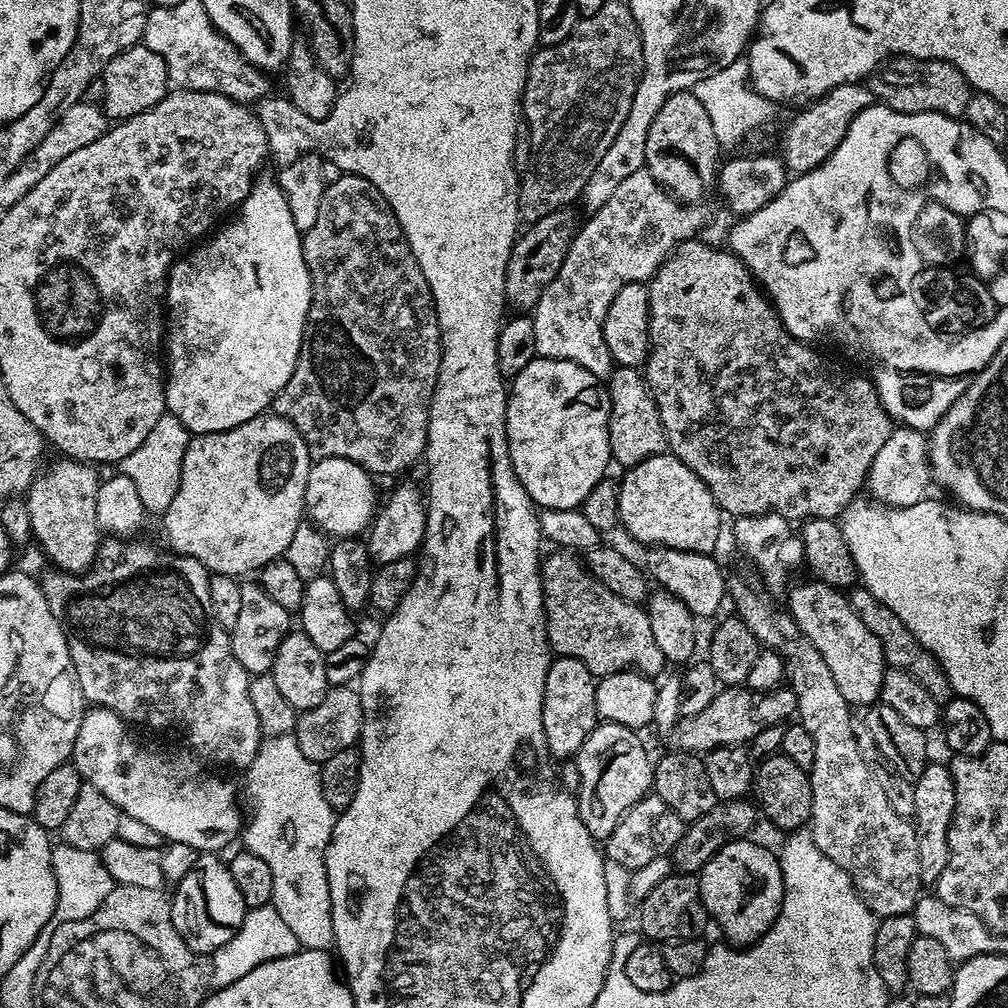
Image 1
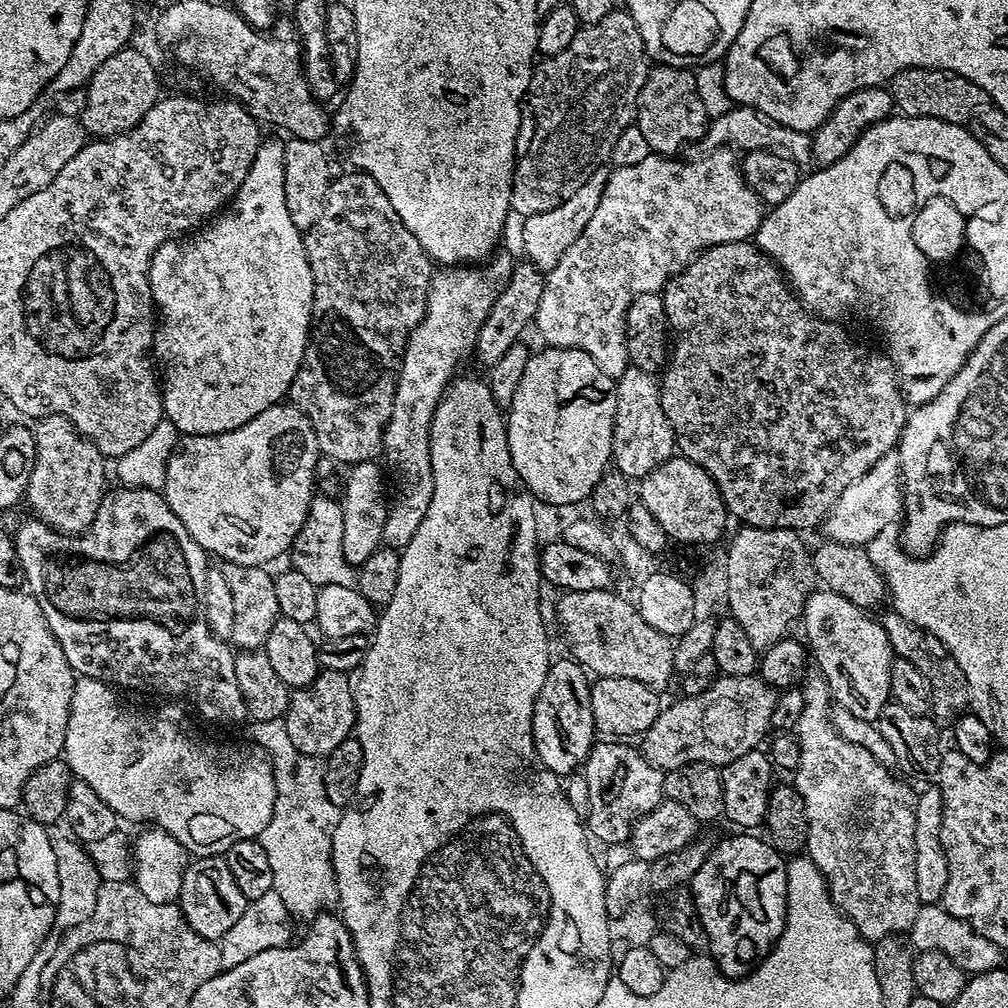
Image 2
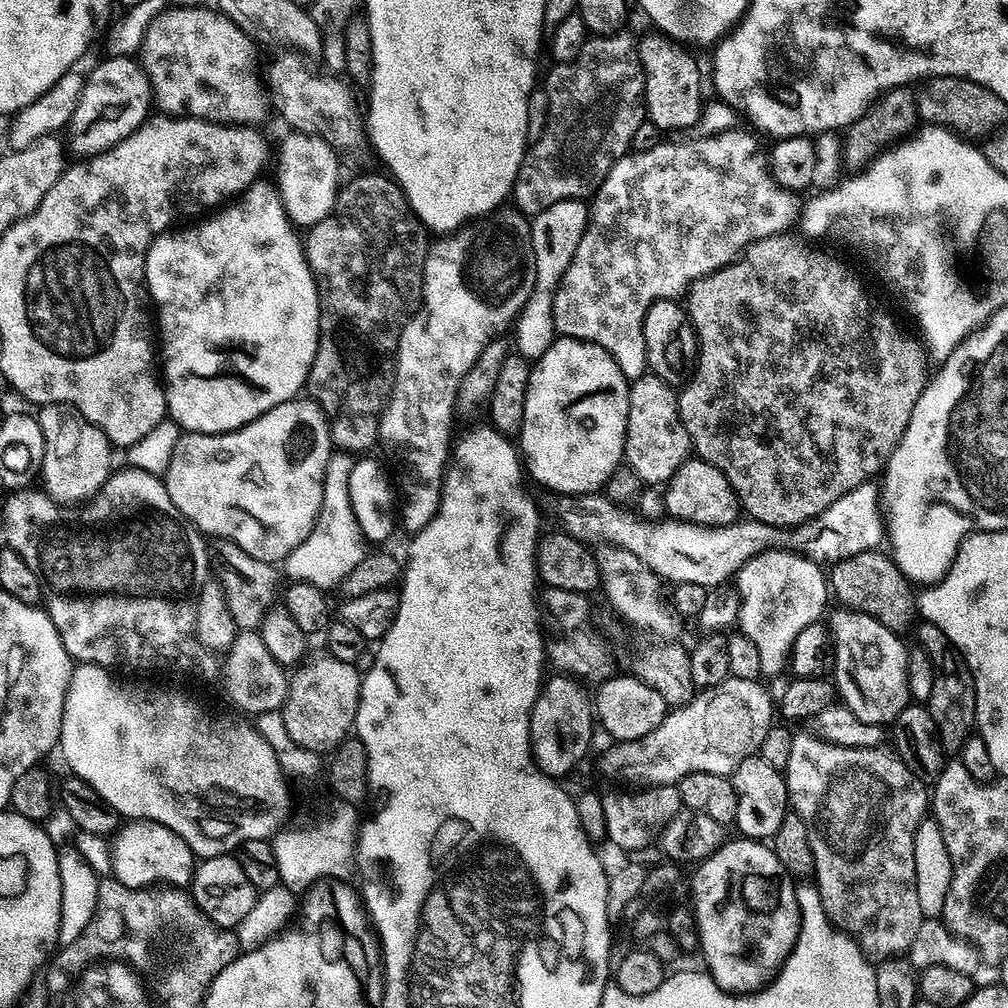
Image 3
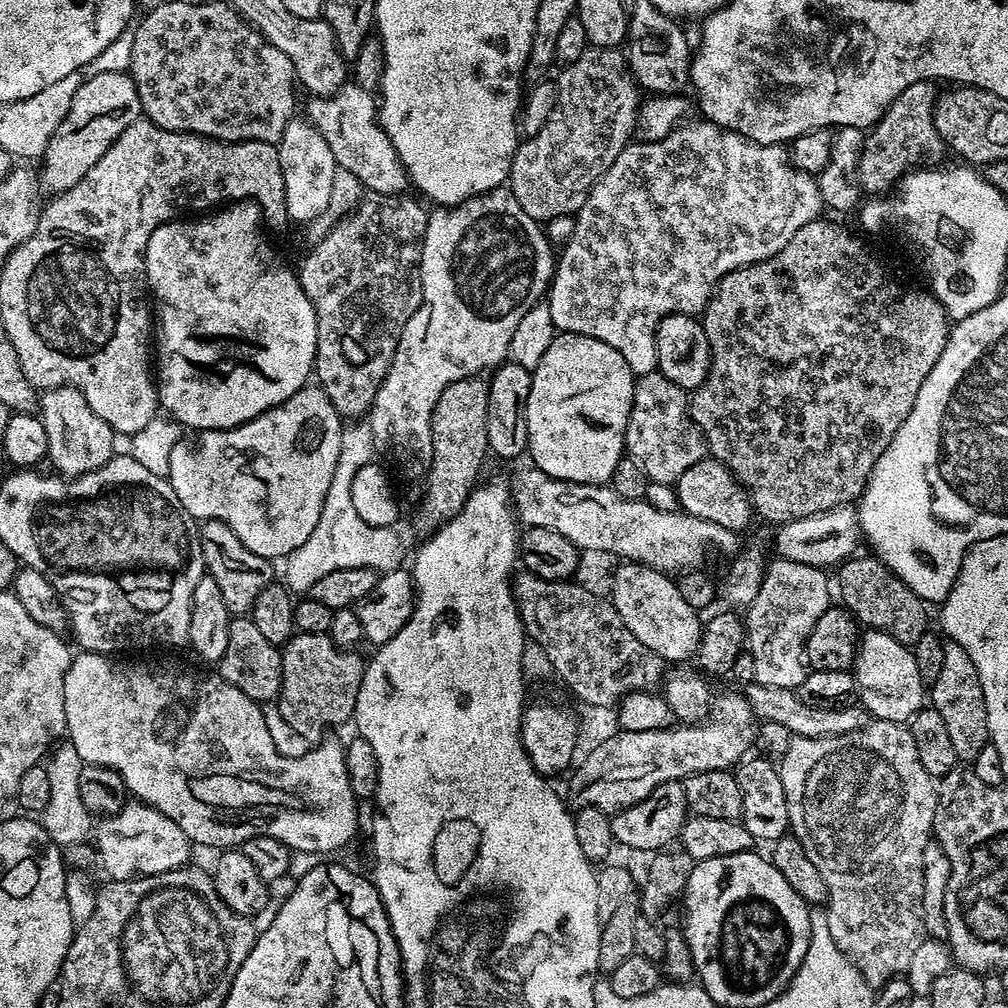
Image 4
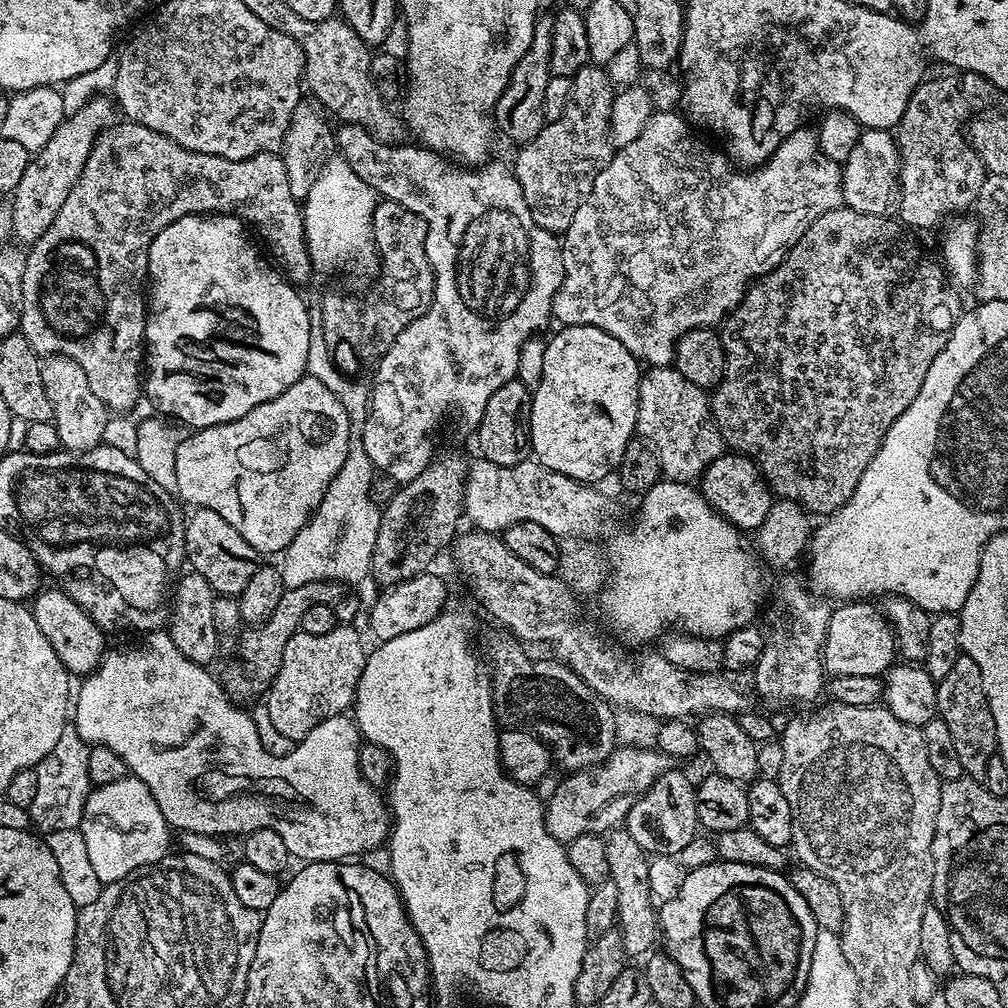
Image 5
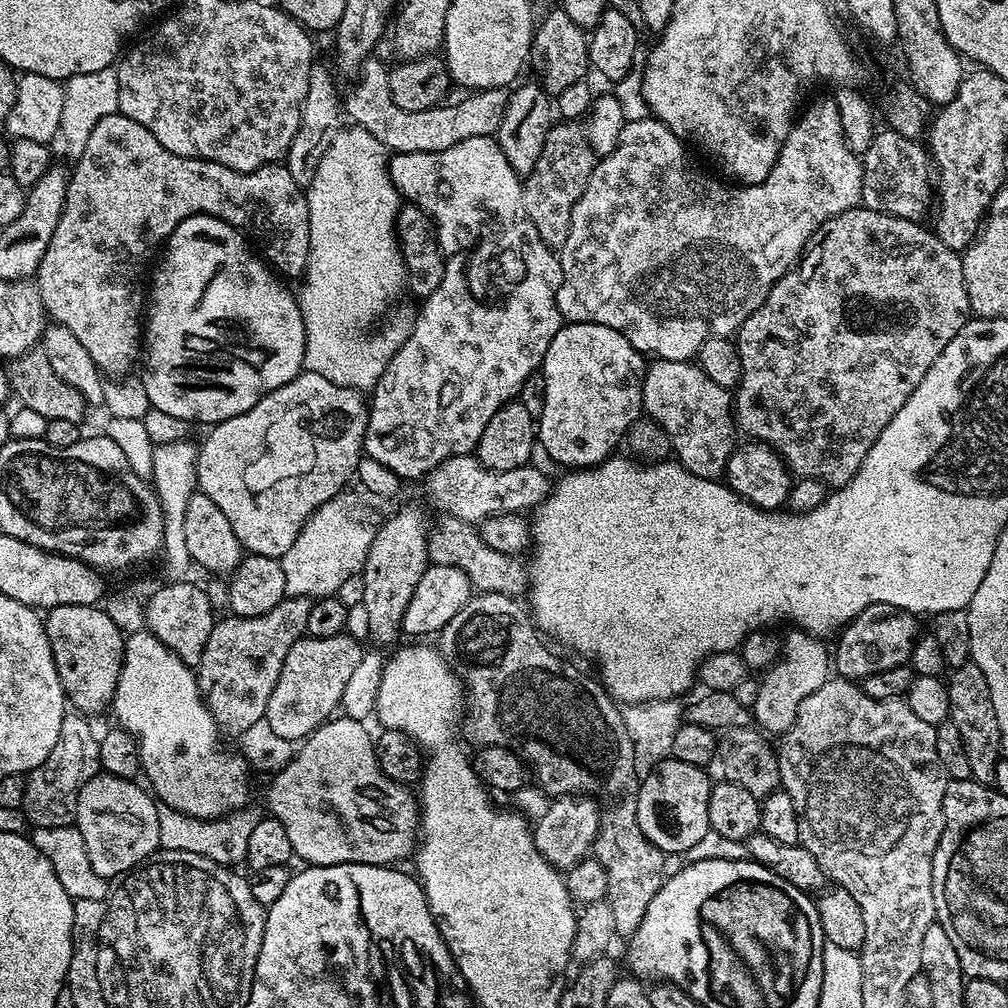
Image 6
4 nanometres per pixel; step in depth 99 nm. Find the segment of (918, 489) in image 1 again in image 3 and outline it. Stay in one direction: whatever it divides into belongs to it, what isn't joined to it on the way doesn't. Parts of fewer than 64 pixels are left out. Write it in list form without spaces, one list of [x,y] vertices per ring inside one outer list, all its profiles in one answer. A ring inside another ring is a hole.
[[[869,482],[850,490],[834,506],[795,528],[775,528],[751,518],[741,518],[735,524],[707,528],[671,518],[645,519],[631,507],[621,506],[603,494],[585,492],[582,496],[560,494],[555,497],[559,527],[588,546],[608,545],[637,555],[661,581],[673,580],[673,585],[697,583],[706,589],[715,584],[729,583],[750,558],[772,548],[799,553],[821,566],[831,566],[854,554],[881,547],[886,536],[882,510],[878,505],[878,488]],[[881,540],[881,544],[880,544]],[[594,544],[594,545],[592,545]]]

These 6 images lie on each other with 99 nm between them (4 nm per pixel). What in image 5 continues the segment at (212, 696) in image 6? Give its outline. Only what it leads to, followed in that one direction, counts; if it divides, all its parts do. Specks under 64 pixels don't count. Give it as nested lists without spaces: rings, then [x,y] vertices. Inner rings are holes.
[[[334,580],[310,582],[306,586],[297,588],[285,588],[282,602],[278,602],[274,614],[270,614],[268,621],[249,627],[248,633],[245,631],[239,637],[240,665],[229,674],[228,680],[226,679],[226,691],[229,697],[244,701],[258,695],[259,692],[260,695],[267,693],[273,678],[282,666],[282,654],[286,650],[286,642],[295,632],[300,631],[302,614],[306,614],[306,610],[310,610],[310,606],[315,604],[332,604],[338,597],[343,596],[345,591],[345,585]]]

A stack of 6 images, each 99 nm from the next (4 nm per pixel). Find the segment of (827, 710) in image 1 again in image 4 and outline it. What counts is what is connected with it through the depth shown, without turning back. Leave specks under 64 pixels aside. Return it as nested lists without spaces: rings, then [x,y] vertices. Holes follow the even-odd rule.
[[[873,719],[865,723],[864,727],[854,730],[850,734],[827,736],[826,738],[806,738],[793,736],[790,750],[778,762],[778,771],[782,778],[782,790],[786,790],[788,803],[788,823],[791,835],[797,836],[802,842],[802,850],[818,866],[822,878],[826,878],[828,903],[826,911],[830,922],[830,935],[838,950],[847,954],[852,965],[863,974],[869,988],[878,990],[888,980],[903,977],[908,971],[912,955],[918,951],[918,946],[926,939],[924,923],[920,917],[922,906],[922,886],[924,885],[924,871],[922,870],[922,850],[933,839],[932,823],[936,809],[937,781],[930,774],[926,774],[922,762],[918,762],[918,752],[914,746],[914,738],[908,733],[904,724],[895,724],[889,720]]]

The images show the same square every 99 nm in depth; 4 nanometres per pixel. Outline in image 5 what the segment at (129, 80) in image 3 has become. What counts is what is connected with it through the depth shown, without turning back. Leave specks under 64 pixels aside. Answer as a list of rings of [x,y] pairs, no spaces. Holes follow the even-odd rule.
[[[107,95],[87,100],[77,112],[65,115],[50,140],[29,159],[26,174],[22,174],[22,182],[18,182],[10,196],[12,234],[21,245],[31,246],[38,238],[42,238],[42,234],[46,234],[58,210],[62,210],[66,194],[74,190],[74,182],[78,182],[78,174],[82,174],[82,166],[86,166],[86,158],[90,158],[94,142],[105,128],[114,123],[117,116],[117,109]]]

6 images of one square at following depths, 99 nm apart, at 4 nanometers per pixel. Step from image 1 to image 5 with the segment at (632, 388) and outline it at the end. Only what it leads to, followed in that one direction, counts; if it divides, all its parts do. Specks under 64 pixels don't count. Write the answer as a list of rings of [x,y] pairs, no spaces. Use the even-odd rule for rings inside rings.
[[[675,366],[649,367],[641,375],[636,432],[658,454],[663,479],[679,484],[699,481],[706,466],[726,451],[722,434],[712,421],[709,393],[694,386],[694,382],[686,382]]]

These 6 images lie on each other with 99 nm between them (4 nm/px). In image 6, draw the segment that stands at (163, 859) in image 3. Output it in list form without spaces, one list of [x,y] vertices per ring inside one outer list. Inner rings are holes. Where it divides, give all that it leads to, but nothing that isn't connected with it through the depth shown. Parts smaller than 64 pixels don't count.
[[[102,772],[86,782],[78,792],[74,827],[82,834],[83,845],[86,846],[91,869],[104,879],[112,880],[129,873],[159,849],[159,807],[151,793],[138,785],[139,783],[133,780],[118,778],[116,775]]]

